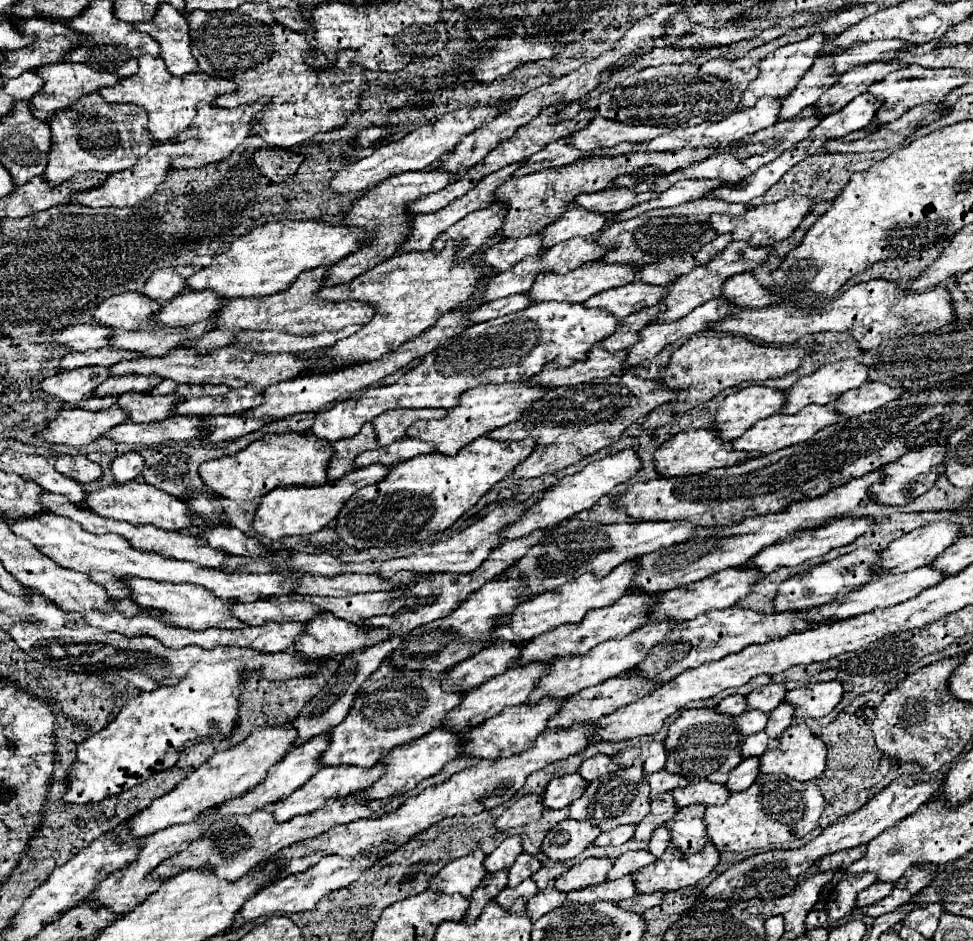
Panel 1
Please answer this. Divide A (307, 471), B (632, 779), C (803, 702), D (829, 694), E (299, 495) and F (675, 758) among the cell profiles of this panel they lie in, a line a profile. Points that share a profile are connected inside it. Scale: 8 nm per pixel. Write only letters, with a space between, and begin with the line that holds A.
A
B
C D
E
F

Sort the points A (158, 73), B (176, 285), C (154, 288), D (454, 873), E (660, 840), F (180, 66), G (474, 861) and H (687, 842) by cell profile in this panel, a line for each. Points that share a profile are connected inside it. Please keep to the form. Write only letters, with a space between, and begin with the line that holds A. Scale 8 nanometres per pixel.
A
B C
D G
E
F
H

